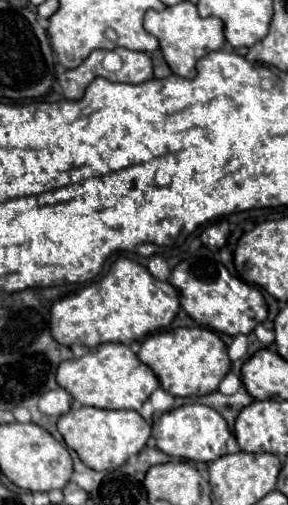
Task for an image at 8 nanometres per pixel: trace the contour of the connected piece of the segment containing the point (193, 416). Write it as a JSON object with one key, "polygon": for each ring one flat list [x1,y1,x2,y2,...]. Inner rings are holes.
{"polygon":[[188,404,166,412,152,428,156,438,156,448,168,456,184,458,192,462,214,462,226,454,226,442,230,438,230,428,226,420,210,406]]}

